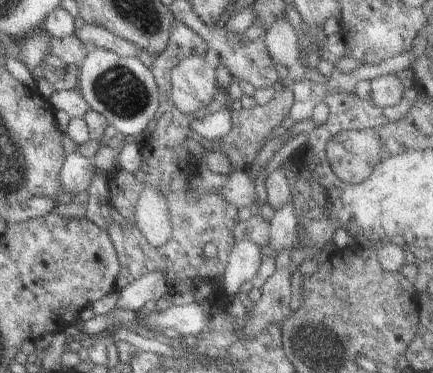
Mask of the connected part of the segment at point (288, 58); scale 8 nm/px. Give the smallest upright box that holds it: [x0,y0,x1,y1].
[261,16,299,69]

